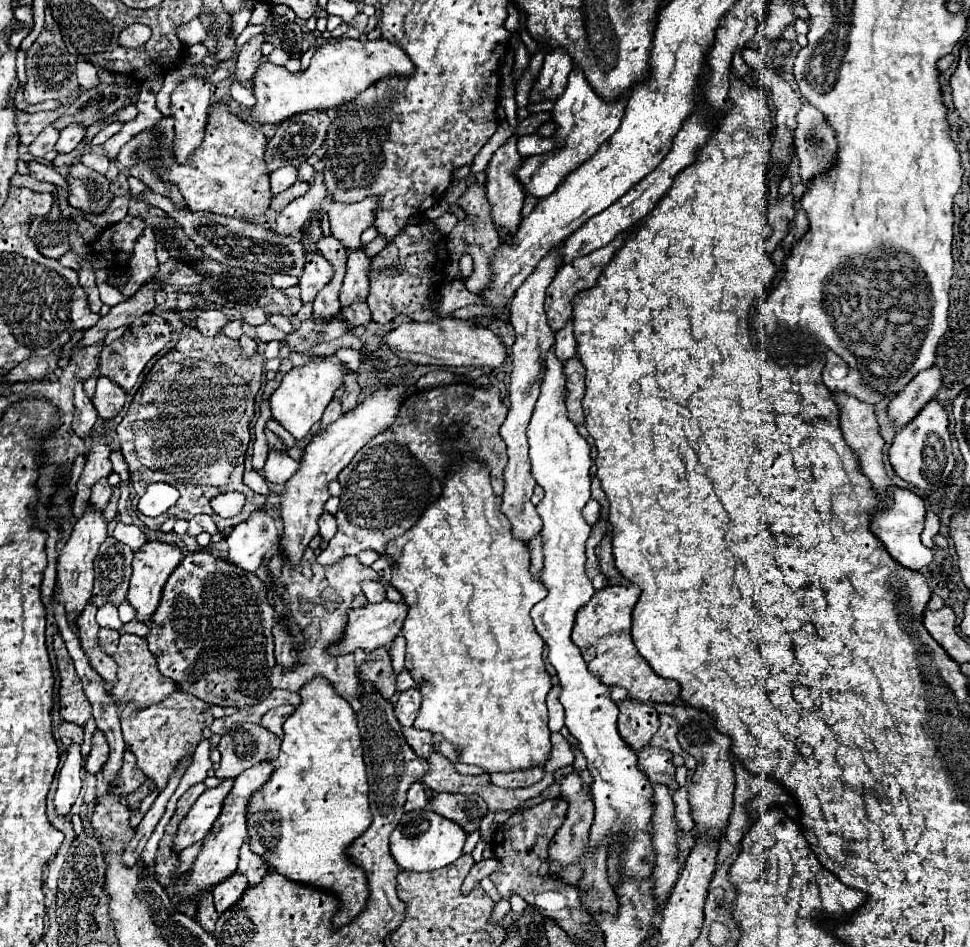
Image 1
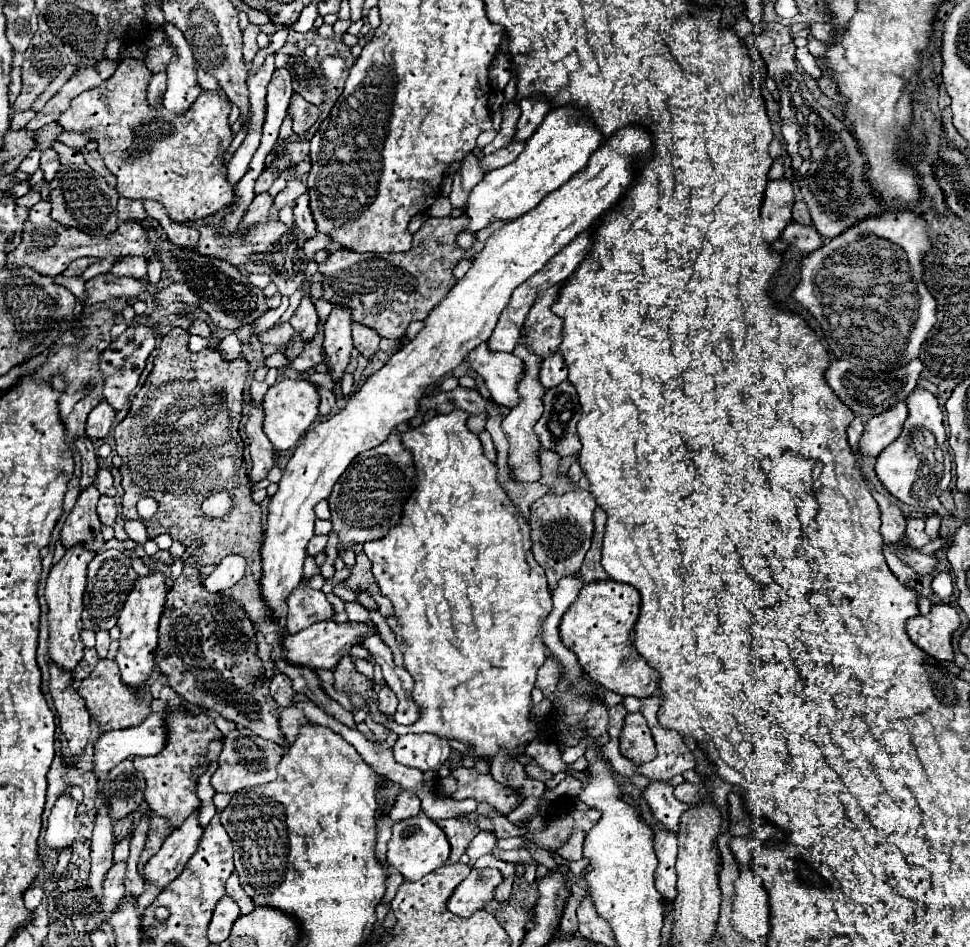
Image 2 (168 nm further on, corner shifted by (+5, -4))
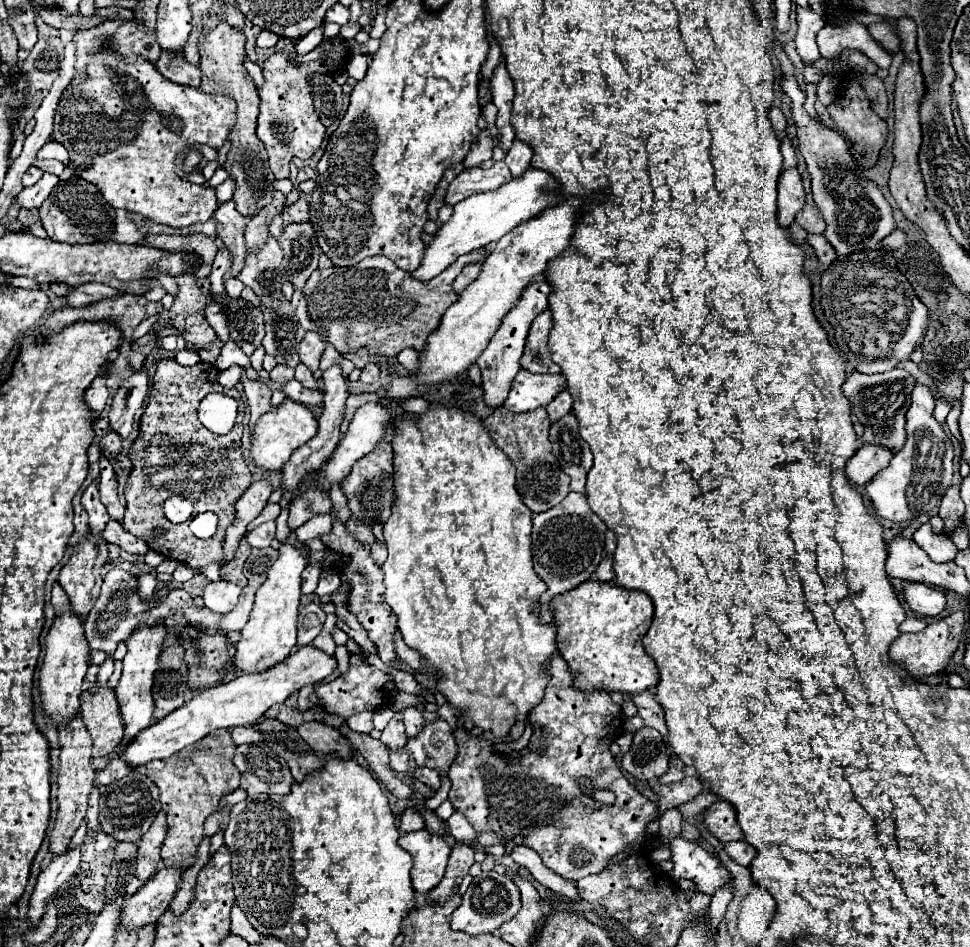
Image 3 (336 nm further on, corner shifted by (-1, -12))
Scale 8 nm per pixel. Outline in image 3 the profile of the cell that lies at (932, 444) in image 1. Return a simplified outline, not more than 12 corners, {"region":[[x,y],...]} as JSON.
{"region":[[912,390],[908,440],[866,486],[876,516],[908,522],[936,512],[954,448]]}

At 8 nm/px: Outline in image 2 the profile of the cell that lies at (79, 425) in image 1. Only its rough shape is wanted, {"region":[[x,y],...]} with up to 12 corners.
{"region":[[88,436],[74,442],[82,458],[80,488],[94,482],[98,456]]}

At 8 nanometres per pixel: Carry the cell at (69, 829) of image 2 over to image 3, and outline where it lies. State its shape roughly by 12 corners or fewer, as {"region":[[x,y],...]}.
{"region":[[80,848],[50,860],[30,898],[28,926],[38,928],[48,900],[80,864]]}

